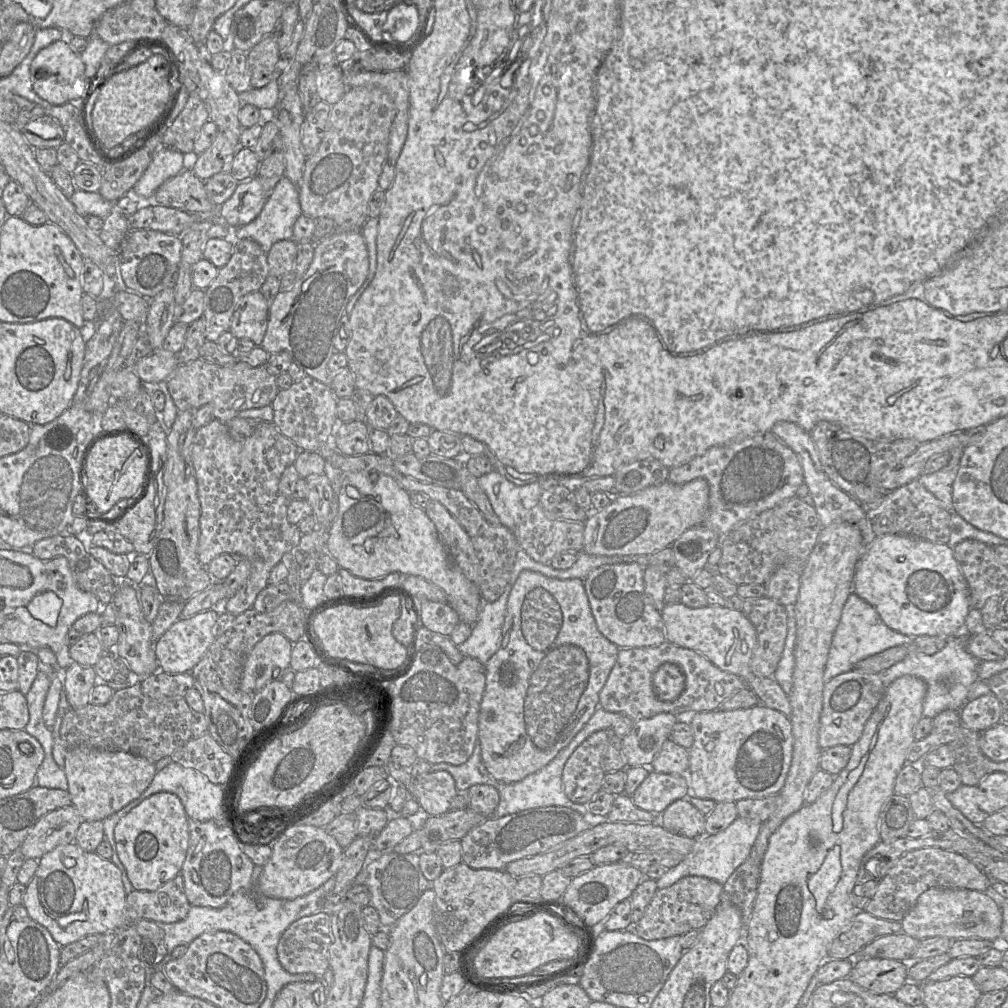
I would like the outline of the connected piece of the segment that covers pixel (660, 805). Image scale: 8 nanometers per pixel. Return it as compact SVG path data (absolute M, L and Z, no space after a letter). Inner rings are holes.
M654 772L630 796L634 805L658 817L674 801L687 798L689 787L683 775Z

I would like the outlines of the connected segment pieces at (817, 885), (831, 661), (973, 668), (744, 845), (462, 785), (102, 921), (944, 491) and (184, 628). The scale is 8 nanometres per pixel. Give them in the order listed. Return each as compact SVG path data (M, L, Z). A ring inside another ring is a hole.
M840 846L827 854L819 870L808 878L808 889L816 901L816 910L827 908L827 896L833 891L842 873Z
M851 592L843 606L841 618L833 634L827 662L824 669L824 683L833 677L851 671L859 661L896 646L909 646L914 637L909 637L889 628L876 609Z
M964 624L964 629L961 630L961 632L958 633L956 636L948 638L946 640L945 646L940 651L938 651L937 653L935 653L933 655L927 655L927 654L919 652L919 651L911 651L903 660L897 662L896 664L892 665L891 667L889 667L889 668L887 668L887 669L885 669L885 670L883 670L882 672L879 673L880 678L883 682L883 685L884 685L885 689L888 686L890 686L896 679L898 679L898 678L900 678L904 675L915 676L917 678L922 679L926 684L926 694L925 694L924 701L923 701L923 716L924 717L933 719L935 716L937 716L939 713L941 713L944 710L961 711L963 706L968 702L968 692L970 690L971 685L975 681L978 680L977 666L978 666L979 661L976 658L974 658L967 650L966 645L967 645L968 638L969 638L969 635L966 633L965 624Z
M739 817L724 831L703 835L696 839L693 850L683 860L656 880L658 889L673 885L687 876L700 876L724 884L732 873L750 856L752 847L762 827L762 822Z
M477 740L470 758L461 765L451 765L448 763L437 763L431 765L431 771L446 771L455 780L457 790L465 791L476 784L492 785L497 788L497 780L490 774L482 775L479 772L481 763L481 747Z
M76 843L57 846L38 860L38 868L27 885L23 905L29 916L51 933L61 946L67 946L86 936L116 932L125 927L127 894L118 867L95 852L86 852Z
M958 447L945 452L950 454L947 466L931 474L921 474L917 479L948 511L953 511L952 488L959 470L963 449L964 447Z
M219 608L209 609L189 618L180 617L154 644L159 670L168 674L191 673L215 641L213 626L218 616Z

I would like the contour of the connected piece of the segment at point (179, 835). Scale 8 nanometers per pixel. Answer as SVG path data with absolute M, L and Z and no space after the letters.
M158 792L134 807L115 827L116 850L135 890L155 891L181 874L189 847L189 818L179 797Z

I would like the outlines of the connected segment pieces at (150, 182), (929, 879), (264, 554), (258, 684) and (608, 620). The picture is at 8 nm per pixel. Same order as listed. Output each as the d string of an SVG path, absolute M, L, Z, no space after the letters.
M161 147L148 167L132 188L139 198L151 198L159 186L183 170L183 154L179 151Z
M921 848L904 854L896 864L889 869L879 883L873 898L865 906L865 911L881 919L900 921L915 905L918 897L929 888L966 888L986 892L992 880L980 871L966 856L941 848Z
M217 419L196 430L190 448L197 492L200 502L200 534L197 554L204 567L221 554L240 555L250 563L250 575L245 584L230 598L221 609L237 616L253 608L257 595L268 585L272 569L282 560L287 551L291 524L287 520L287 507L292 498L279 491L283 471L294 464L299 448L285 437L273 423L257 421L256 429L247 438L236 438L228 429L227 423Z
M270 633L263 637L247 657L241 689L255 694L268 682L281 681L285 670L290 666L293 644L281 633Z
M637 563L602 565L583 580L598 630L619 649L658 646L667 641L661 612L645 592L643 574L644 568Z

